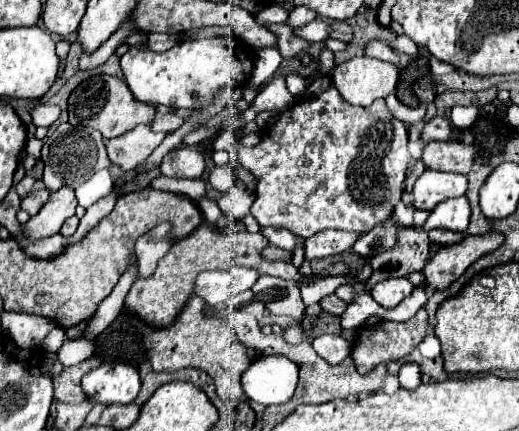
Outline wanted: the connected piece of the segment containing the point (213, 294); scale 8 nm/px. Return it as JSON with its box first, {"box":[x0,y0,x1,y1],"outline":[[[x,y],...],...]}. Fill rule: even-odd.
{"box":[195,267,257,305],"outline":[[[231,267],[225,271],[205,271],[195,279],[195,295],[207,305],[223,305],[229,297],[251,289],[257,281],[257,273],[247,267]]]}

